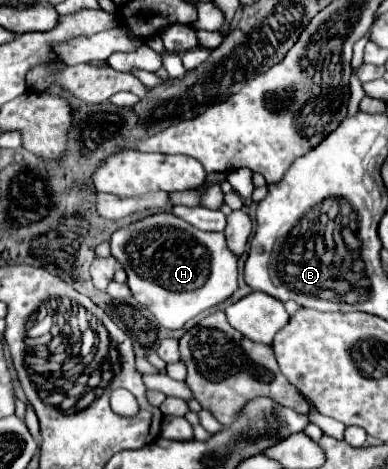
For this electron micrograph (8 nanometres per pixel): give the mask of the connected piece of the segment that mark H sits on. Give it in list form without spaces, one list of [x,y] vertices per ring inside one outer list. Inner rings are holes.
[[[159,213],[115,231],[111,237],[111,255],[125,269],[133,297],[145,305],[165,329],[183,329],[183,325],[201,311],[227,301],[237,291],[237,257],[225,249],[223,233],[199,231],[173,213]]]

